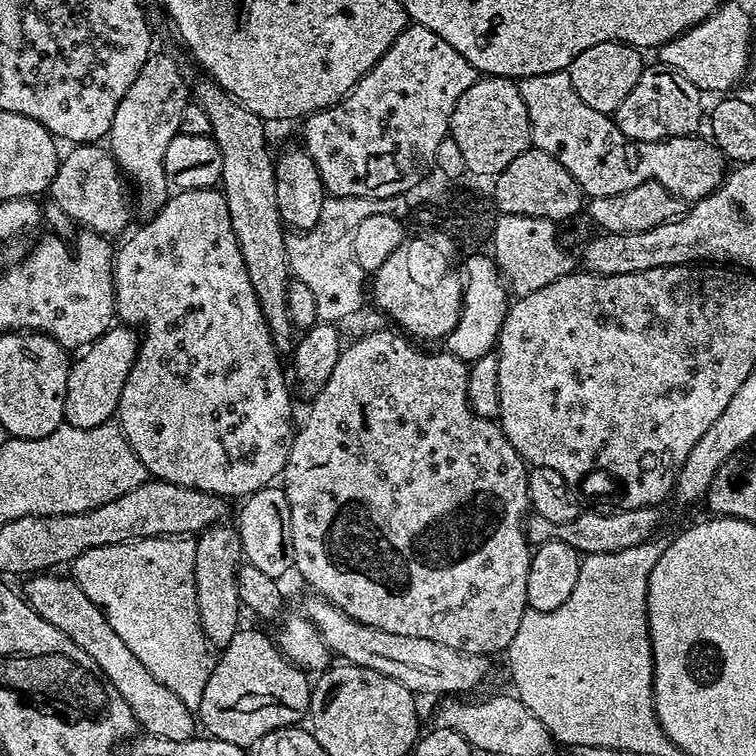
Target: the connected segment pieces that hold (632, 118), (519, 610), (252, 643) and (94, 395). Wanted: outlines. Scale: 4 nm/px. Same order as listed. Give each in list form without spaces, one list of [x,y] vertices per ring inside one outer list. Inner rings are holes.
[[[659,62],[649,63],[645,67],[642,78],[638,78],[638,86],[626,94],[626,102],[618,106],[614,114],[616,125],[631,140],[642,142],[658,142],[679,136],[690,136],[699,133],[702,121],[706,116],[706,104],[702,101],[702,93],[686,74],[674,70]]]
[[[380,328],[377,332],[368,332],[365,336],[358,337],[349,348],[347,345],[341,351],[338,363],[334,365],[334,370],[330,373],[330,378],[326,378],[326,386],[322,386],[322,390],[311,401],[312,409],[309,410],[308,417],[304,420],[304,425],[301,428],[299,425],[295,429],[292,445],[290,446],[290,454],[286,458],[286,466],[282,473],[284,497],[290,506],[290,530],[294,538],[294,568],[297,573],[300,571],[301,578],[316,591],[313,593],[317,597],[328,600],[334,606],[338,606],[338,610],[342,610],[350,618],[354,618],[366,626],[374,626],[378,630],[386,630],[390,634],[406,634],[410,638],[430,638],[430,642],[442,642],[446,646],[454,646],[454,650],[462,650],[475,656],[491,657],[493,655],[492,652],[503,653],[510,646],[510,642],[514,642],[514,634],[518,634],[518,626],[522,622],[522,614],[529,609],[528,599],[526,598],[526,582],[530,574],[533,549],[530,547],[526,535],[526,517],[530,512],[528,502],[528,474],[530,468],[524,459],[520,457],[518,450],[514,450],[514,446],[510,446],[510,442],[503,430],[500,429],[499,423],[496,420],[482,418],[468,404],[469,365],[447,350],[441,350],[441,352],[419,352],[414,346],[416,344],[407,335],[401,334],[396,330],[393,331],[391,332],[388,328]]]
[[[248,626],[240,627],[234,634],[234,638],[230,638],[230,642],[224,649],[215,657],[212,665],[212,673],[206,682],[206,690],[202,690],[202,702],[198,709],[198,724],[201,729],[204,728],[209,737],[214,740],[221,740],[222,742],[230,742],[234,746],[243,748],[245,750],[251,749],[253,746],[259,744],[260,739],[266,734],[270,734],[279,728],[291,728],[301,723],[300,719],[305,719],[308,716],[308,707],[312,701],[312,684],[310,683],[310,676],[305,669],[301,668],[299,664],[293,664],[291,660],[284,657],[280,650],[279,644],[271,635],[267,636],[264,632],[259,632],[256,628],[248,628]]]
[[[116,324],[109,328],[108,332],[99,337],[95,343],[86,348],[77,361],[69,367],[66,386],[66,406],[64,407],[65,421],[75,428],[93,428],[107,423],[119,409],[122,387],[126,384],[130,370],[137,358],[140,349],[139,333],[129,325]]]

